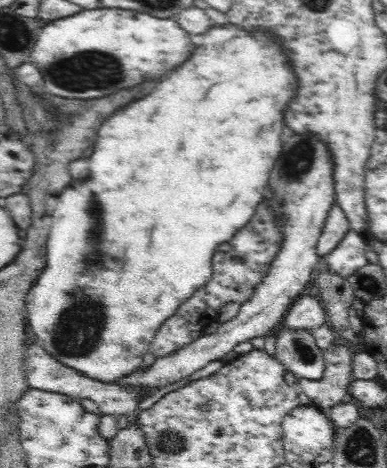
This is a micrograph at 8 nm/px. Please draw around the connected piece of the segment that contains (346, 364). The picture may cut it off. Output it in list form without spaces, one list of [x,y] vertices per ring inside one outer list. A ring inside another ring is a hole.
[[[332,344],[323,350],[325,372],[322,381],[297,378],[297,387],[314,405],[322,410],[342,404],[349,399],[349,386],[353,380],[353,354],[343,344]]]

